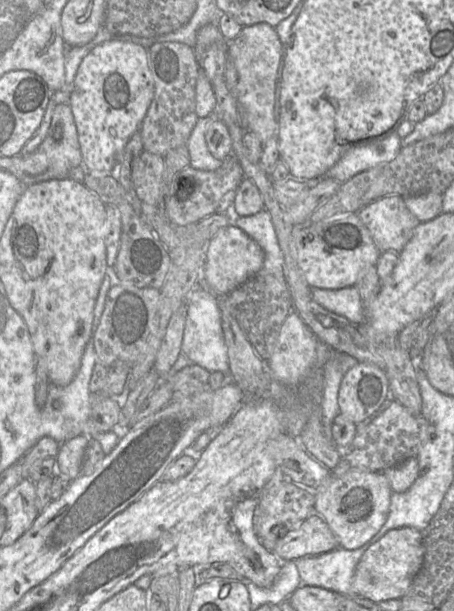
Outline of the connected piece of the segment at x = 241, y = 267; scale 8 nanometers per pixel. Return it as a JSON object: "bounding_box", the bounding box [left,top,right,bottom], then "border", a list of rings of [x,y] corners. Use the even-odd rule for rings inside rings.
{"bounding_box":[201,222,264,298],"border":[[[233,222],[222,228],[216,236],[206,242],[205,262],[201,279],[206,289],[217,298],[227,294],[258,275],[264,261],[260,246]]]}

